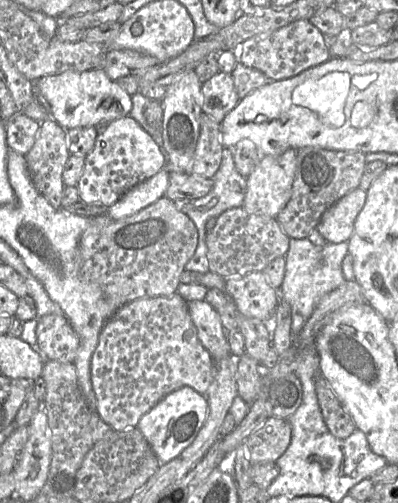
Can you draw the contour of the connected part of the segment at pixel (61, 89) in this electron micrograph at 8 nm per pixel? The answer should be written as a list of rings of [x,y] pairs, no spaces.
[[[102,68],[44,76],[35,86],[47,101],[51,117],[65,130],[109,123],[127,116],[132,109],[132,95],[110,79]]]

